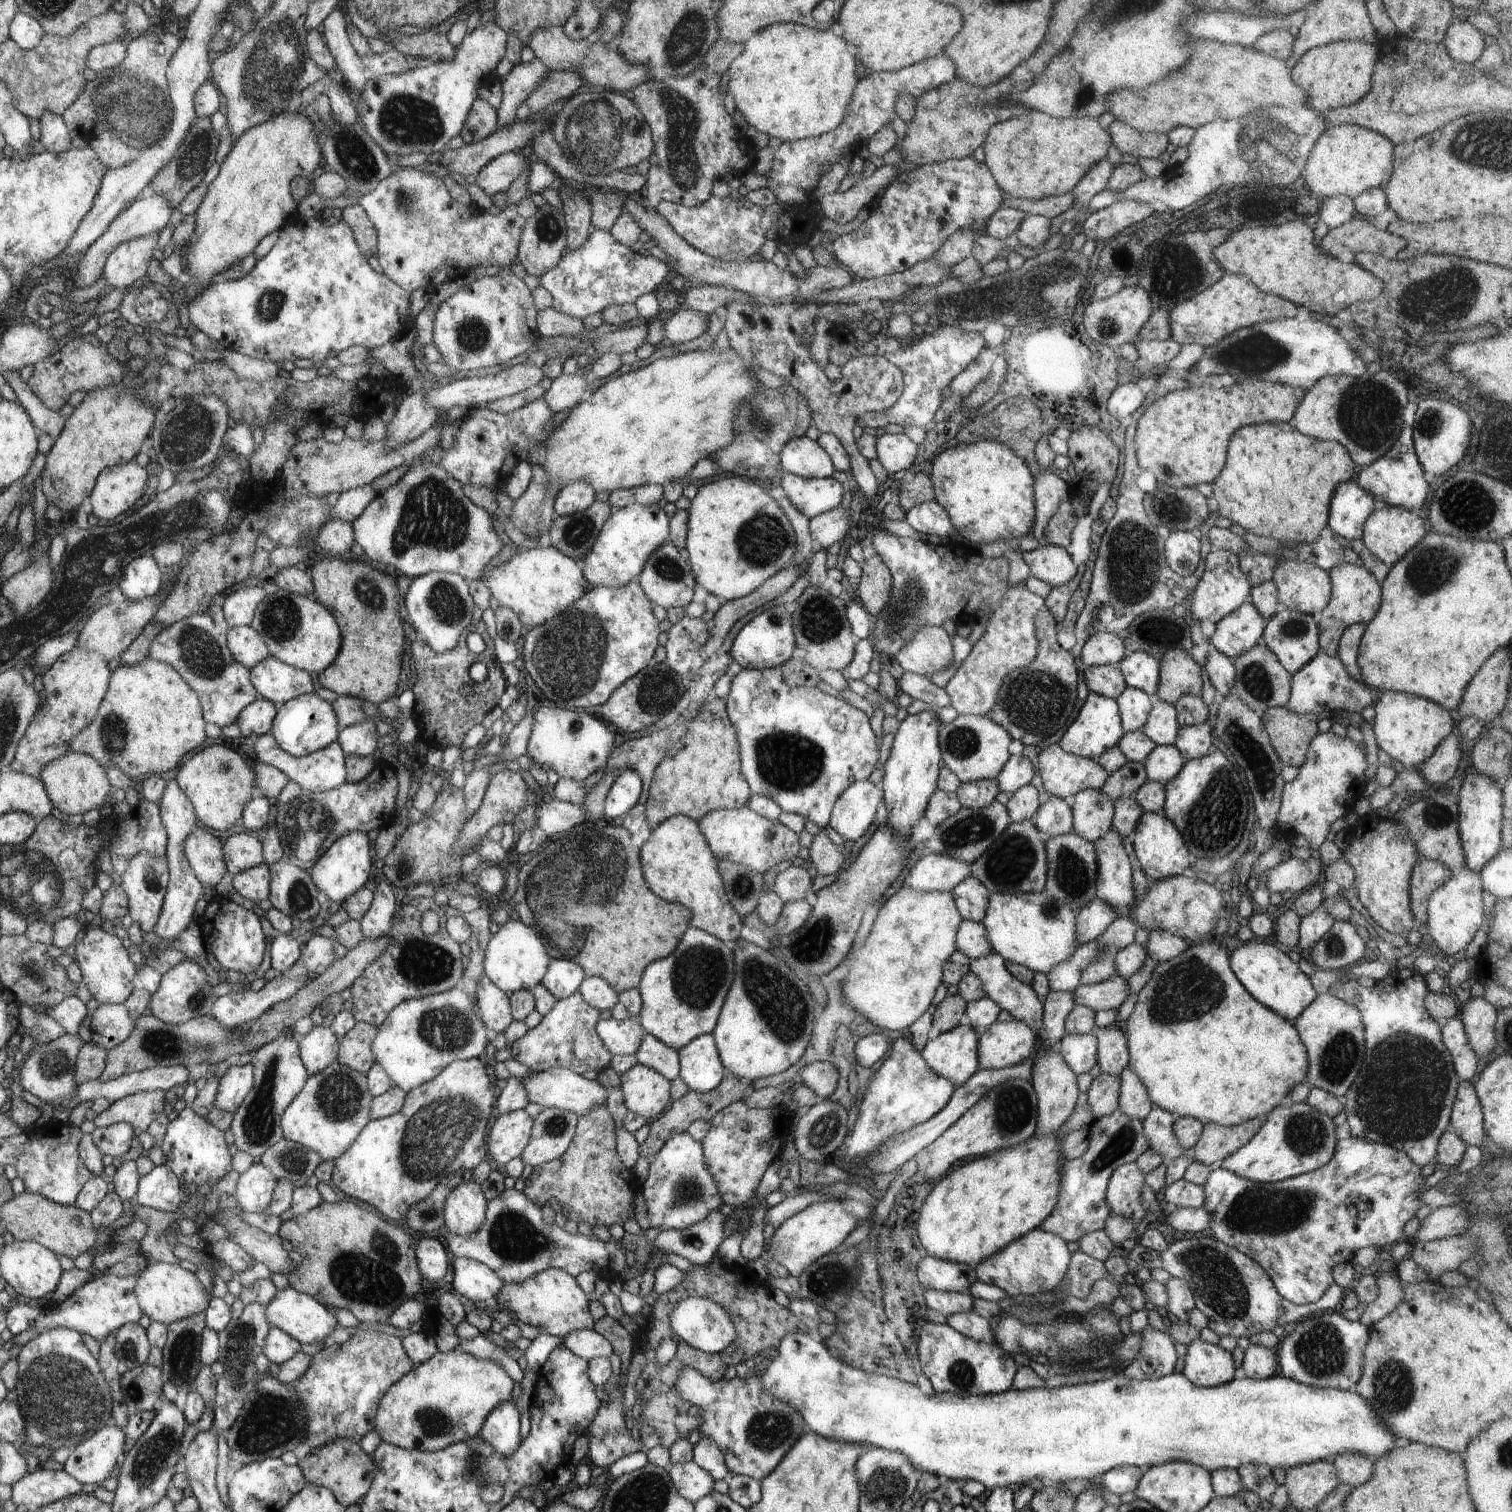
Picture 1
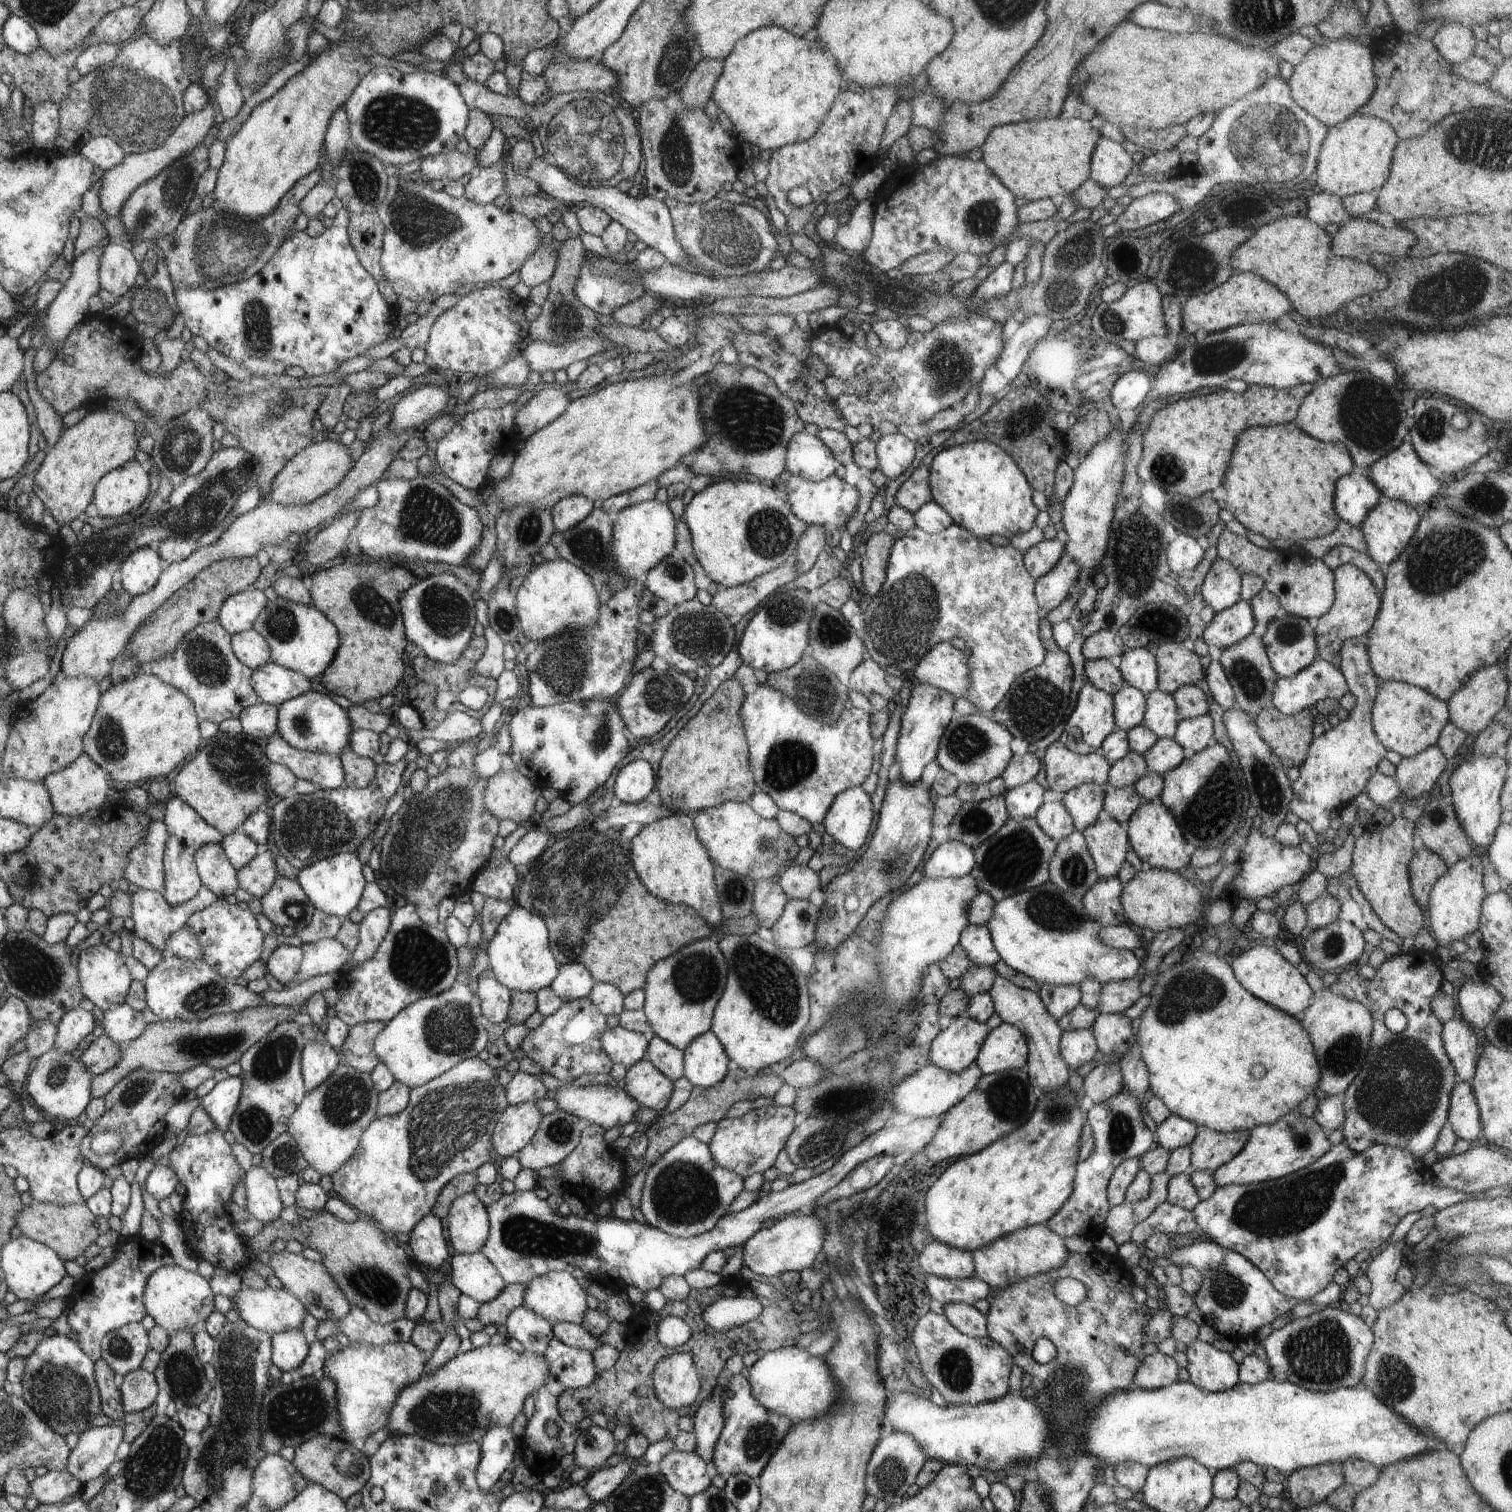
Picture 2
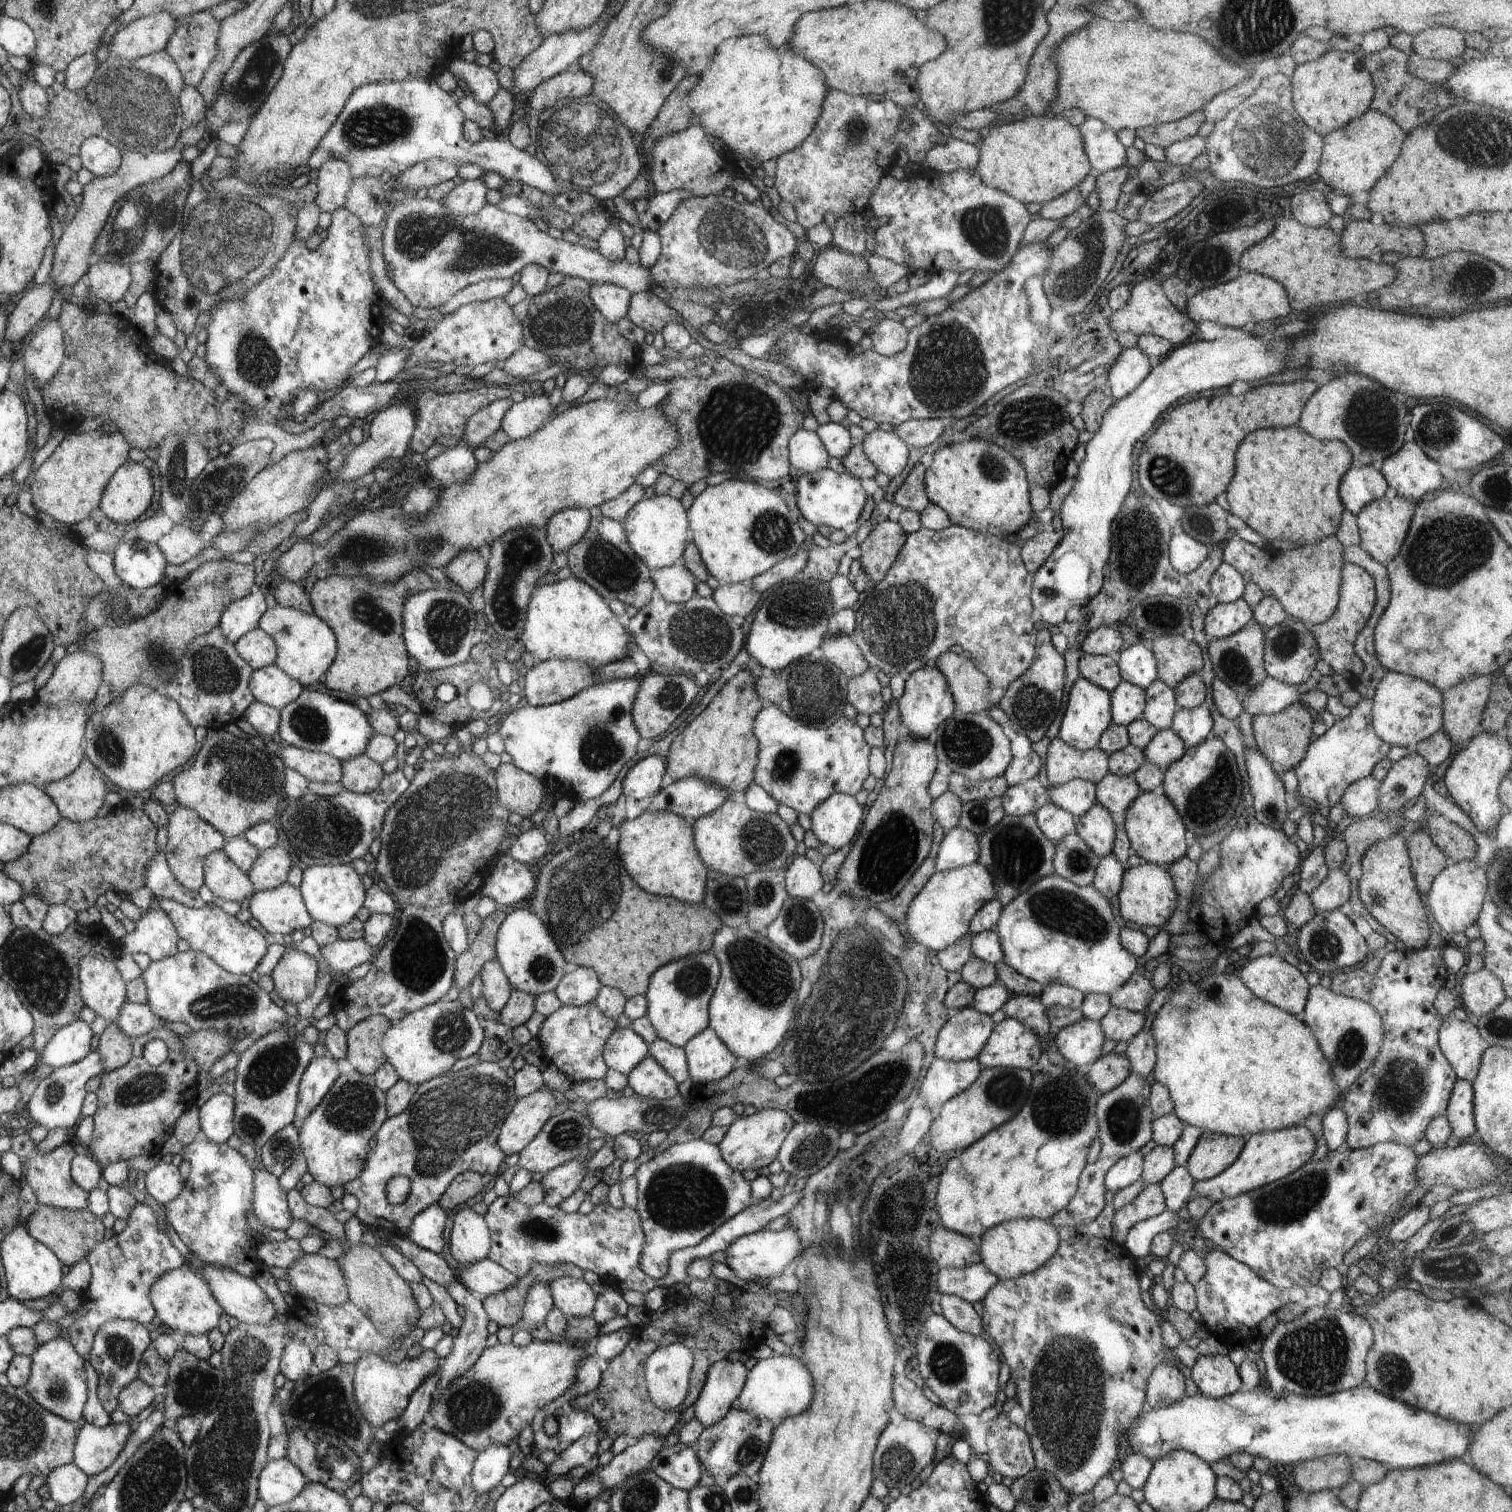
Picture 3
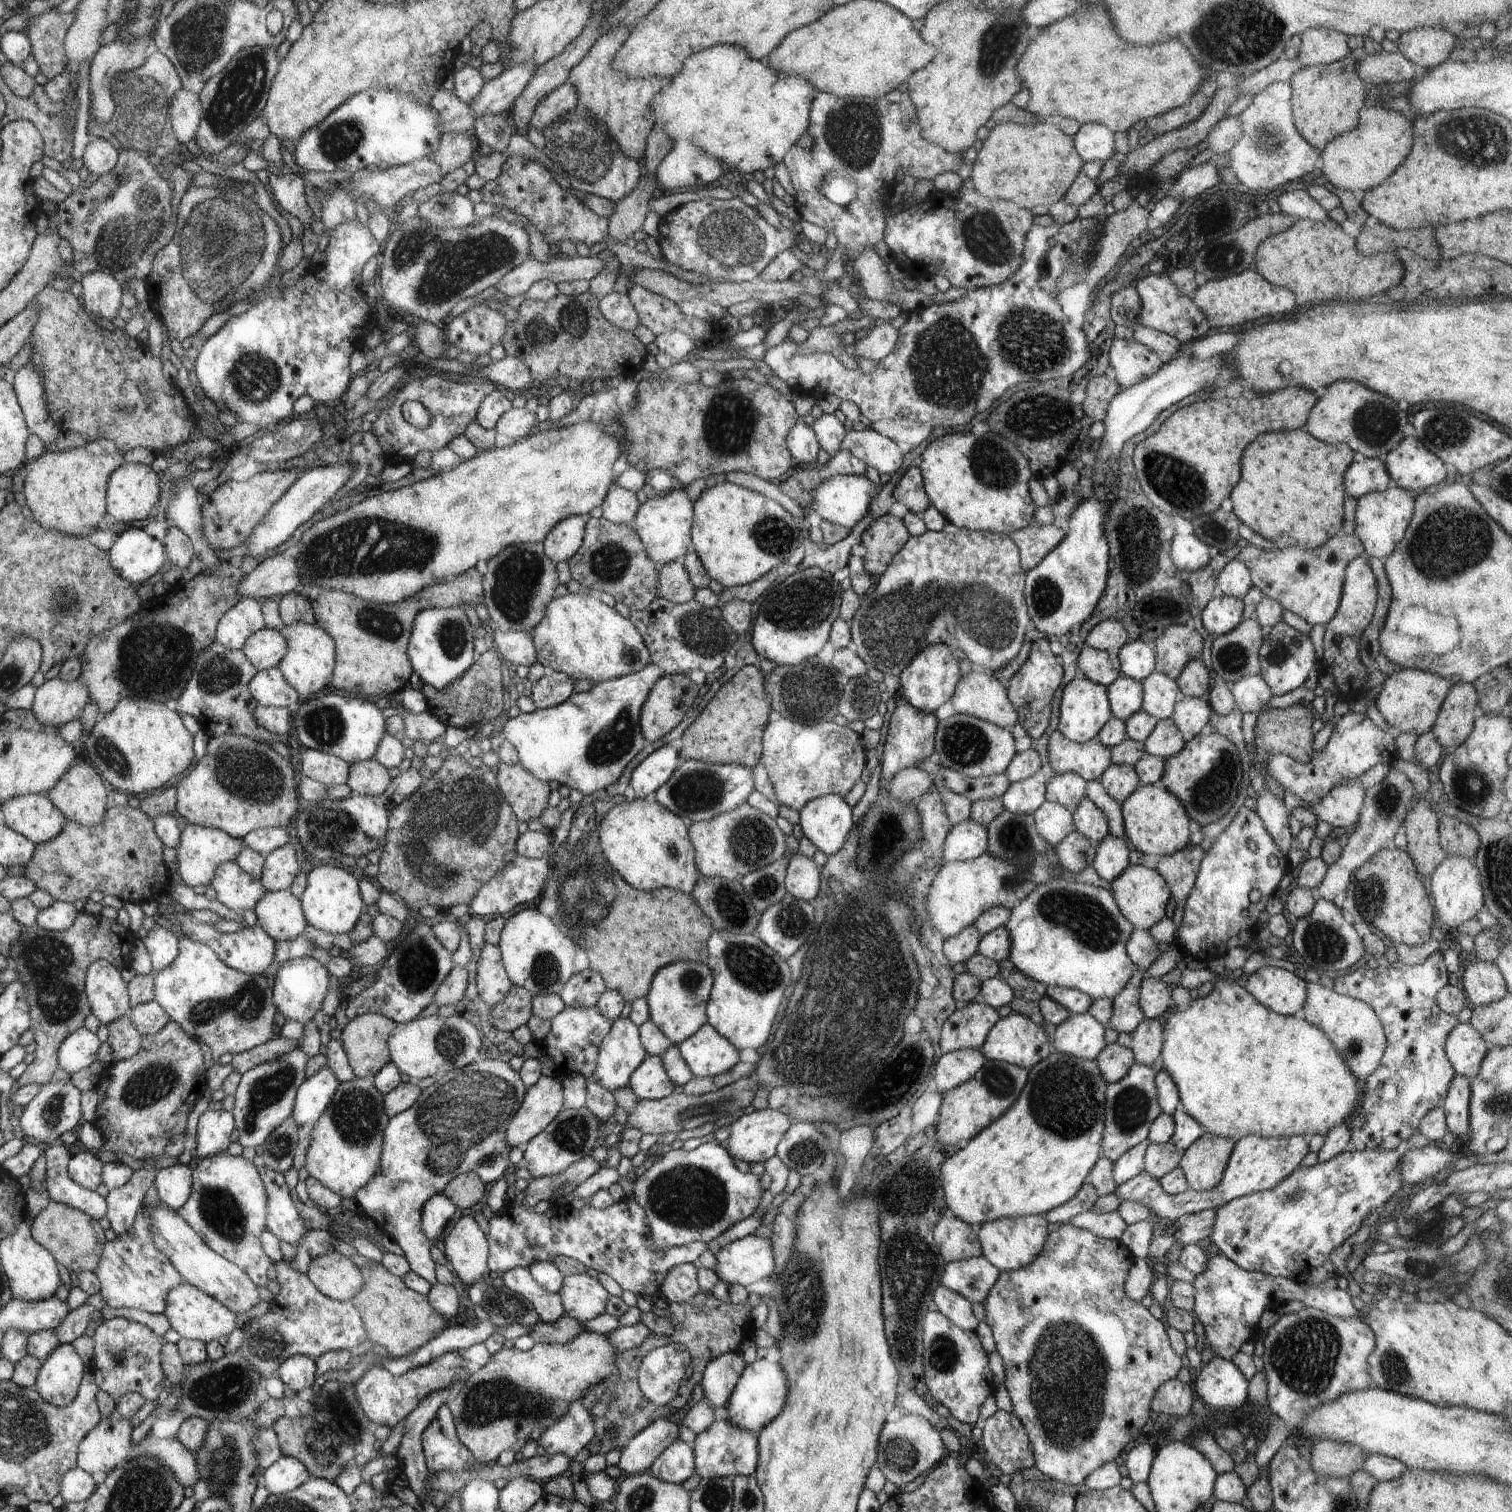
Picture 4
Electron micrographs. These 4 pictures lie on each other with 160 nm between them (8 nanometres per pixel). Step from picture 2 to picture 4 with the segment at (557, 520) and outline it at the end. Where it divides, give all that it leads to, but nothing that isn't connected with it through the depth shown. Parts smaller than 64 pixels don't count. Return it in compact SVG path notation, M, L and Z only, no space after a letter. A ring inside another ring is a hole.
M581 515L569 516L559 522L543 540L545 555L555 562L564 562L575 556L582 548L587 523Z

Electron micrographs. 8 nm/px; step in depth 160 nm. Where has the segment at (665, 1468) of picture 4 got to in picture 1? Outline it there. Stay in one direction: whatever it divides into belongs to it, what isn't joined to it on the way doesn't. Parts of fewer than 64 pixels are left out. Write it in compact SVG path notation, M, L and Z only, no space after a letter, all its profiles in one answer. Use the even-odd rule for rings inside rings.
M693 1460L671 1463L668 1472L678 1494L690 1502L700 1501L713 1491L714 1476Z

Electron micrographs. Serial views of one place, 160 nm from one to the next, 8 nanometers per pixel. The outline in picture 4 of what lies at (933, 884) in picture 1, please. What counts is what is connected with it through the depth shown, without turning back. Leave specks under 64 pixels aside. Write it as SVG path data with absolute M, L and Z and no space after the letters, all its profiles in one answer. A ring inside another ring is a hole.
M970 818L950 829L943 846L943 857L946 862L976 858L987 852L988 841L986 827Z

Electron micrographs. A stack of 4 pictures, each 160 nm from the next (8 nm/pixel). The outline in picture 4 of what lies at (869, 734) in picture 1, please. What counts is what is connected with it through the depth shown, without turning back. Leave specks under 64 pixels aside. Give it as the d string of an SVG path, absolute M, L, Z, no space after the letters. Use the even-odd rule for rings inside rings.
M776 715L767 724L763 732L762 766L766 768L778 805L789 806L794 810L803 809L811 800L824 795L840 795L844 797L860 780L862 770L866 767L865 748L860 742L858 733L847 726L841 727L832 721L824 721L817 725L804 725L792 719Z

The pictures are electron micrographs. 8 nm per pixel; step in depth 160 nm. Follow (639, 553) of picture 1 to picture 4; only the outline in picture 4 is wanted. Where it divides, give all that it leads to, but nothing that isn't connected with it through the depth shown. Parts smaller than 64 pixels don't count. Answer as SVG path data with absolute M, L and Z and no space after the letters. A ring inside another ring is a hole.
M686 488L652 497L647 499L643 505L640 505L632 527L644 543L647 554L657 564L660 563L662 565L682 560L685 554L688 554L688 548L690 548L690 528L694 528L692 520L695 520L692 506L695 506L695 502L690 500Z

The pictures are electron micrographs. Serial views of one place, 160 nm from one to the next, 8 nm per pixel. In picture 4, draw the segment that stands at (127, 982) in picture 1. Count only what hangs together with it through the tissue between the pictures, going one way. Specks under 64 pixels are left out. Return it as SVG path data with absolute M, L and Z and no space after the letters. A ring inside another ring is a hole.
M104 959L94 961L87 970L86 976L86 995L90 1000L91 1012L100 1020L102 1024L110 1024L112 1021L119 1019L129 1012L128 993L126 982L120 976L120 969L114 968L112 963Z

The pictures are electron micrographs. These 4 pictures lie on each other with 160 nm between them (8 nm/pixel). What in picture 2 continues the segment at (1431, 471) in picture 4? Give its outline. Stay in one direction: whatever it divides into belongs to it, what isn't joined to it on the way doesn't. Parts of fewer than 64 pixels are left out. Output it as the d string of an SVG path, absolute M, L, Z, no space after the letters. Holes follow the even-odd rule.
M1402 443L1368 468L1368 477L1381 494L1397 501L1407 502L1415 507L1423 502L1432 502L1440 494L1440 482L1430 473L1430 465L1416 454L1412 443Z

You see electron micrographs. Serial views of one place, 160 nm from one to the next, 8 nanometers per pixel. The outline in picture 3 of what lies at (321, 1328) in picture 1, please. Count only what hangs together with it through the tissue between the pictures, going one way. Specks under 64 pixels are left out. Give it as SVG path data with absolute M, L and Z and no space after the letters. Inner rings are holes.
M192 1254L189 1266L192 1271L196 1270L205 1282L211 1284L211 1290L214 1292L215 1298L228 1316L234 1317L240 1323L246 1324L264 1325L276 1320L277 1312L274 1309L274 1305L264 1290L251 1277L236 1274L236 1271L226 1270L222 1266L212 1266L212 1264L204 1262L202 1258L198 1258L196 1254Z

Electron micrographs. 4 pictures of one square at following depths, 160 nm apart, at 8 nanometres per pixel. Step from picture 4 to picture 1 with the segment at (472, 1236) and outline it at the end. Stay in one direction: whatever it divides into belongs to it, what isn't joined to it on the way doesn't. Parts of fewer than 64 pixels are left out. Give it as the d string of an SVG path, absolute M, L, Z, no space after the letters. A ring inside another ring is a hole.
M469 1177L445 1200L444 1225L450 1233L469 1235L479 1231L487 1220L487 1200L482 1187Z

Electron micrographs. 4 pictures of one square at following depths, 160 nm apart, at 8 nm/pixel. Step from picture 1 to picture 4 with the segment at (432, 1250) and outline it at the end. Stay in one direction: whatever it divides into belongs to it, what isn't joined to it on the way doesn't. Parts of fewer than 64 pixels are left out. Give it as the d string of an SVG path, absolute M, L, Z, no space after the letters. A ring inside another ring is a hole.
M444 1192L435 1194L424 1204L422 1208L423 1231L432 1240L432 1243L444 1232L444 1228L448 1226L448 1222L456 1210L458 1208L455 1202L452 1202L452 1199L448 1198Z

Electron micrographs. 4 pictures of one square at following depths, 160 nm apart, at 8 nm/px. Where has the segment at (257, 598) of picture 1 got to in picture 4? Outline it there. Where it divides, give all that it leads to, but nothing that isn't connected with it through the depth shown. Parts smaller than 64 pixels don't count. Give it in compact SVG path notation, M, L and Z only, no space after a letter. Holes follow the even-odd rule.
M244 599L220 620L215 640L223 647L242 651L248 638L264 628L264 618L256 599Z

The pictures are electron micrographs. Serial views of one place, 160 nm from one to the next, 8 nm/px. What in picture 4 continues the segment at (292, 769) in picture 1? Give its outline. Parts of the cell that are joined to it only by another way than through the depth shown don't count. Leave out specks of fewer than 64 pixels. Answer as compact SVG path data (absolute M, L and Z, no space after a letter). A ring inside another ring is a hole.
M314 749L302 750L302 774L325 784L342 786L350 780L351 765L337 756Z

